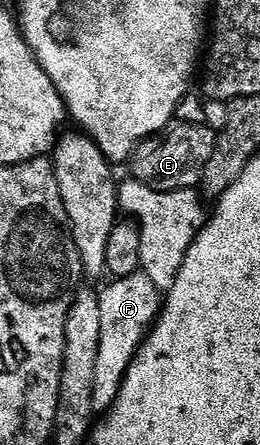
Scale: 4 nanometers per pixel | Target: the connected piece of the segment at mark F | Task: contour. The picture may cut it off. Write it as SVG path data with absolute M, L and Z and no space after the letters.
M144 273L133 274L127 278L115 278L111 286L102 294L102 338L97 354L97 376L93 390L93 408L95 413L104 414L115 402L123 376L130 367L138 347L157 321L161 311L162 298L152 280Z

